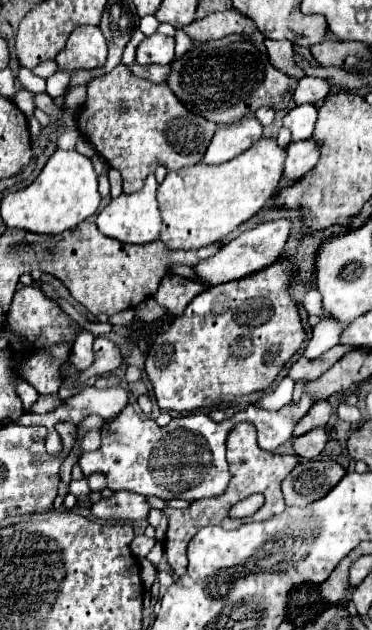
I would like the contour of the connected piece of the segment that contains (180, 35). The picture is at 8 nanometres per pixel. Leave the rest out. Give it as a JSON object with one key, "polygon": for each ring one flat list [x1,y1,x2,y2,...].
{"polygon":[[177,31,175,33,175,55,183,55,191,47,193,47,193,41,189,39,189,35,185,35,185,31]]}

